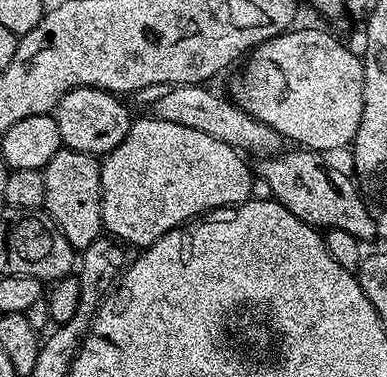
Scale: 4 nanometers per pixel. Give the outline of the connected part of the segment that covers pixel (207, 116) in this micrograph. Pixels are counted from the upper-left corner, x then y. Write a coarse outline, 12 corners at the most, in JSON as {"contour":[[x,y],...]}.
{"contour":[[154,85],[133,101],[148,117],[193,127],[244,154],[284,138],[228,96]]}

